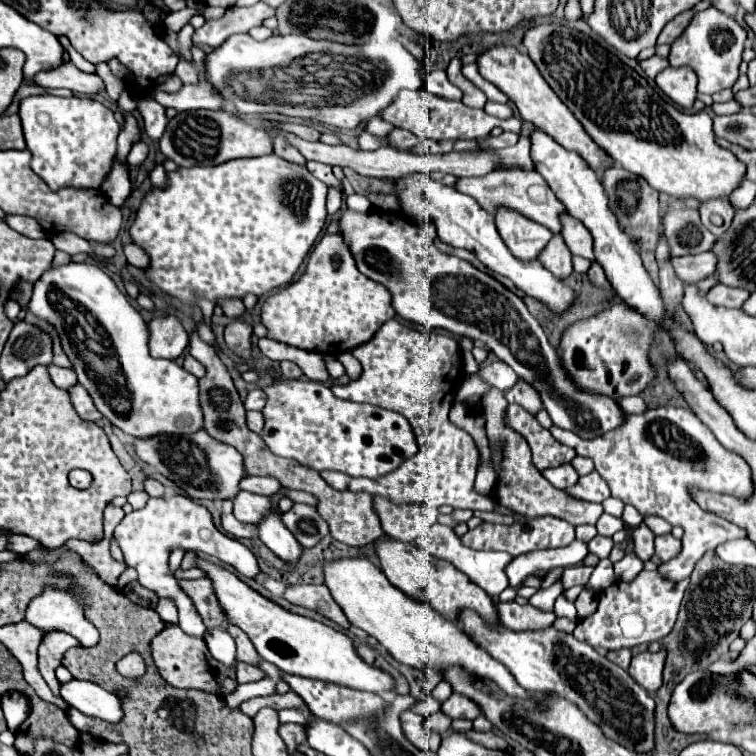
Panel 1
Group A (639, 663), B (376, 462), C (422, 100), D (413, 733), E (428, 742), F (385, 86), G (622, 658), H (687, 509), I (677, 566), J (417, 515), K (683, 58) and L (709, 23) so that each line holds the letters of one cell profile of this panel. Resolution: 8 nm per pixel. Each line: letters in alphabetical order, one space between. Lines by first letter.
A
B
C
D E
F
G
H I
J
K L

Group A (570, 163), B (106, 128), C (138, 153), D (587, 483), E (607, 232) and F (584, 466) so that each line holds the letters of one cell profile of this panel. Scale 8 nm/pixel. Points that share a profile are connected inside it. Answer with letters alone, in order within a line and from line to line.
A E
B
C
D
F

